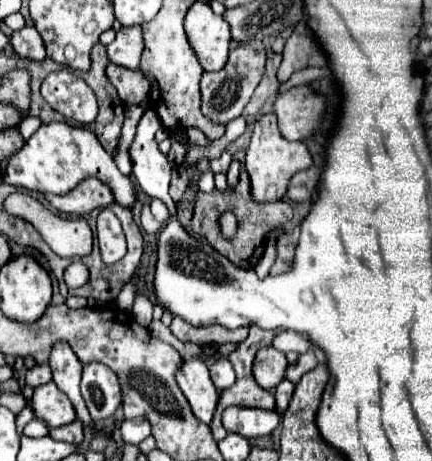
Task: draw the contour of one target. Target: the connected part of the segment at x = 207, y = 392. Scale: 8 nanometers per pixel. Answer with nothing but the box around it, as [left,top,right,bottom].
[175,358,219,424]

